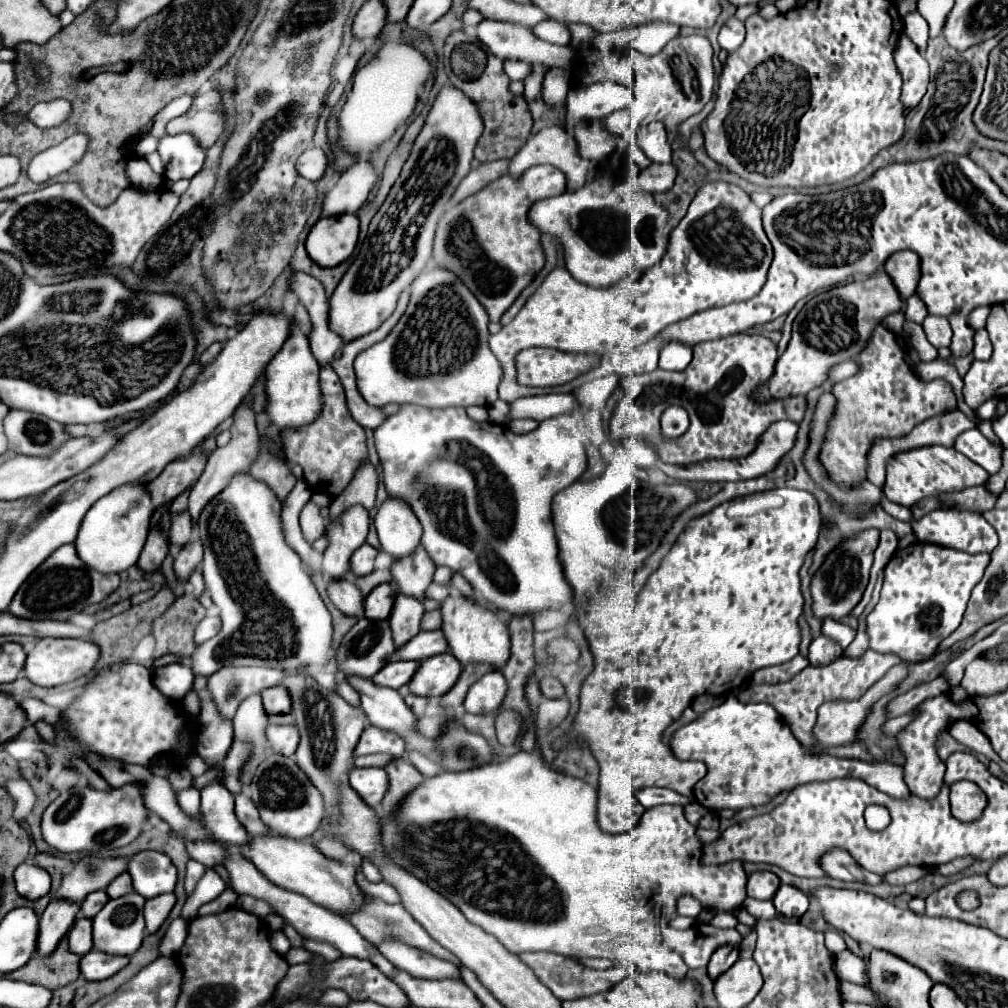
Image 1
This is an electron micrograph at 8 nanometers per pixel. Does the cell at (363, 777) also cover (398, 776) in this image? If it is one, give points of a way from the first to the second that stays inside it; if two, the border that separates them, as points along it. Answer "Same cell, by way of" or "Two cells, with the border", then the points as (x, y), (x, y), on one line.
Two cells, with the border (379, 810), (389, 785), (389, 777), (386, 775), (383, 767)

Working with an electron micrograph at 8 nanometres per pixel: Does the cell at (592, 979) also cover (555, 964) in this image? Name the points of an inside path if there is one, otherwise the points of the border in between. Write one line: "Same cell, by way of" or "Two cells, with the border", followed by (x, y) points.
Same cell, by way of (576, 974)

